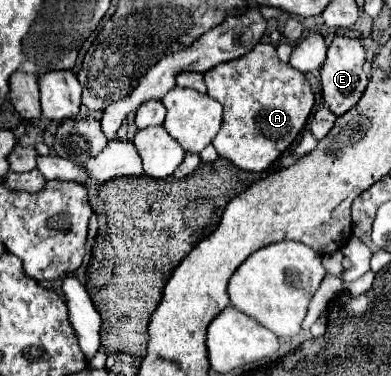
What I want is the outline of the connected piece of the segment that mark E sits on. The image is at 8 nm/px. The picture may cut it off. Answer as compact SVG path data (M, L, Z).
M336 37L330 47L328 47L328 57L320 69L320 79L322 79L322 99L324 105L336 115L344 115L348 109L352 109L358 99L362 97L362 91L366 89L368 77L364 73L364 61L366 61L366 51L360 45L358 39L348 39L348 37Z

